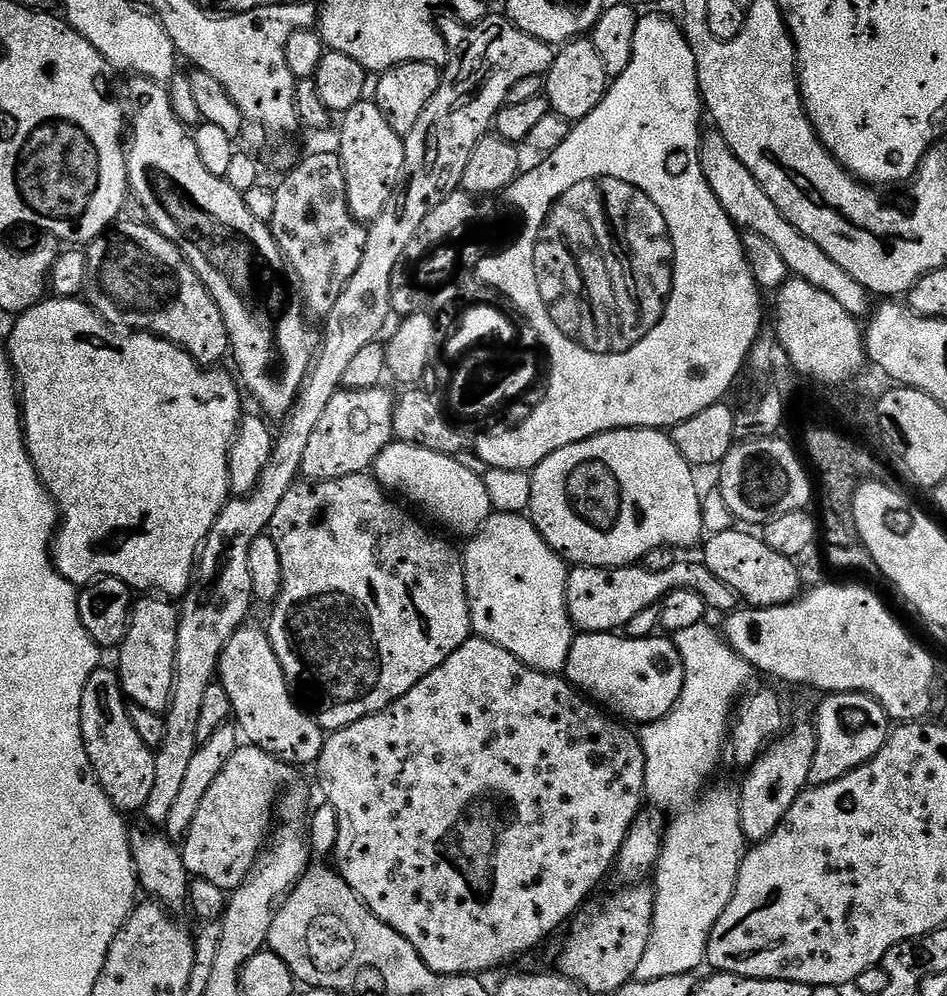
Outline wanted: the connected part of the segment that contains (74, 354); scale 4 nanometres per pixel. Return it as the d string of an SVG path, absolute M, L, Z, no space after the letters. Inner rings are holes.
M45 298L30 310L15 317L16 325L8 336L6 347L12 371L18 381L18 403L24 421L24 445L40 475L44 488L52 495L58 509L58 527L51 547L54 563L71 584L87 586L93 580L113 576L140 594L159 594L164 598L183 597L192 585L198 563L198 550L203 549L210 530L230 499L228 491L228 452L240 427L240 392L237 381L215 367L204 367L178 345L153 332L117 330L80 298Z

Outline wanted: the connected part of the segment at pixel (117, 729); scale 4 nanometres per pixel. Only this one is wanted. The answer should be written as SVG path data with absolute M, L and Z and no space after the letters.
M101 666L94 674L90 674L82 690L80 711L82 738L90 766L94 766L94 774L102 790L106 790L110 802L121 814L140 814L154 787L156 753L146 746L146 742L142 742L138 730L134 730L134 722L130 722L128 710L124 689L120 687L120 677L113 669L111 672L107 666Z

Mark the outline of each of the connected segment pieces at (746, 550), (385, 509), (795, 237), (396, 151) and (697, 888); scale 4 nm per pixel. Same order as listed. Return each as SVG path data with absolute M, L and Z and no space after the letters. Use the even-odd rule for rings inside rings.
M716 532L710 536L702 544L703 563L711 572L718 574L718 578L722 578L722 582L726 582L726 586L730 586L730 590L734 590L745 605L769 608L789 604L801 595L800 572L796 569L797 561L793 557L770 550L770 546L766 546L759 535L751 536L748 532Z
M359 472L346 478L297 482L290 490L286 490L286 498L282 498L282 502L278 502L278 510L274 510L270 535L274 546L278 546L278 558L282 558L282 590L271 605L272 617L266 623L266 631L274 646L274 654L278 654L278 662L282 666L292 697L316 721L316 725L328 734L390 706L398 698L402 698L402 694L414 690L414 686L418 686L418 682L422 682L426 674L438 670L438 666L442 666L442 662L446 662L446 658L450 658L450 654L454 654L454 650L458 650L458 646L462 646L473 635L461 549L456 549L450 541L435 536L426 525L419 524L406 509L399 508L395 502L397 503L376 481L375 475Z
M709 130L701 135L700 165L710 190L714 190L714 198L718 198L722 210L726 210L726 214L737 228L744 232L762 234L762 238L768 239L770 246L778 250L782 262L786 262L789 273L795 279L810 282L810 286L826 290L830 298L838 298L838 303L842 305L842 310L846 310L846 314L857 318L869 315L870 293L858 282L854 282L854 278L850 278L850 274L846 274L846 270L842 270L842 266L838 266L838 262L834 262L834 258L830 258L826 250L822 250L822 246L810 242L810 238L806 238L797 228L790 226L790 222L786 222L778 206L770 202L766 190L758 186L758 178L754 178L754 174L750 174L750 170L746 170L746 166L738 162L738 154L730 150L730 142L726 142L726 138L722 138L720 132Z
M360 100L343 113L340 124L338 155L346 174L346 198L350 214L361 222L371 222L386 210L390 194L394 194L404 165L404 137L390 127L382 110L371 100Z
M705 622L698 626L690 626L687 630L675 633L674 643L678 654L684 663L684 689L678 698L678 702L672 707L672 712L666 714L660 720L655 720L652 724L643 725L639 729L640 745L646 754L646 778L644 779L644 794L649 805L657 804L660 808L672 812L672 817L666 820L666 827L662 832L662 843L660 845L660 856L656 859L654 869L654 877L656 876L656 884L654 883L654 916L652 918L652 933L650 934L650 942L646 942L646 954L642 954L642 962L638 962L638 970L635 979L637 980L653 980L654 978L666 978L670 974L686 974L687 972L695 973L699 964L705 963L708 955L708 939L714 930L714 926L718 922L718 918L722 918L722 910L726 910L726 906L730 902L730 898L736 889L738 882L738 874L740 867L744 861L746 851L746 841L744 839L744 831L740 825L740 797L735 791L731 792L728 788L712 788L700 800L700 795L704 792L704 787L708 784L708 779L712 776L712 771L720 764L720 755L725 755L726 741L730 736L730 721L734 716L734 705L737 703L738 697L749 687L754 670L738 653L733 650L724 639L719 631L716 632L710 626L711 623Z

